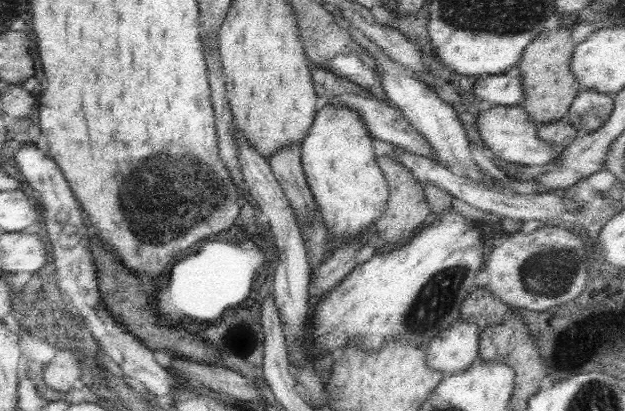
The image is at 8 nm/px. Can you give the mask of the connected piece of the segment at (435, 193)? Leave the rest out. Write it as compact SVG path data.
M386 154L375 157L375 160L386 180L388 197L384 204L384 210L380 212L380 216L373 224L379 236L379 243L388 242L399 247L404 245L404 239L408 239L412 235L412 231L426 219L428 213L432 212L434 215L438 215L440 212L450 209L449 204L453 197L432 184L424 184L422 187L416 183L416 178L412 176L410 170L406 170L404 166Z

